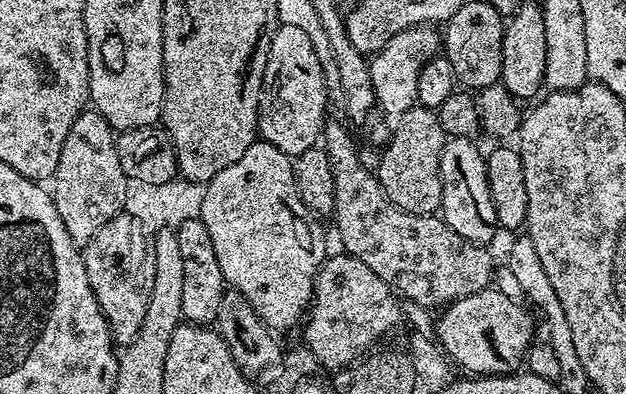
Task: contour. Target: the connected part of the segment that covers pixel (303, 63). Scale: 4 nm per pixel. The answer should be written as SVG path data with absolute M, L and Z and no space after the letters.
M279 24L276 35L272 35L258 107L261 140L272 143L272 147L280 147L291 159L319 144L328 120L324 73L311 40L299 28Z

